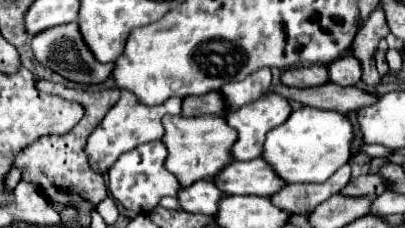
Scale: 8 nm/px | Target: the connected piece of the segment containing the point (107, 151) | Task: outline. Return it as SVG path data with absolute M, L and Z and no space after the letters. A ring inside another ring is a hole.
M122 93L120 101L104 115L104 119L98 123L98 127L90 133L84 153L90 161L90 167L96 173L108 173L110 165L114 165L114 161L118 161L118 157L122 153L126 153L128 149L136 149L142 143L150 143L150 141L158 141L164 135L164 127L162 127L162 117L170 113L170 115L178 115L180 113L180 97L170 97L170 101L164 101L162 105L156 107L148 107L138 103L138 99L132 93Z

